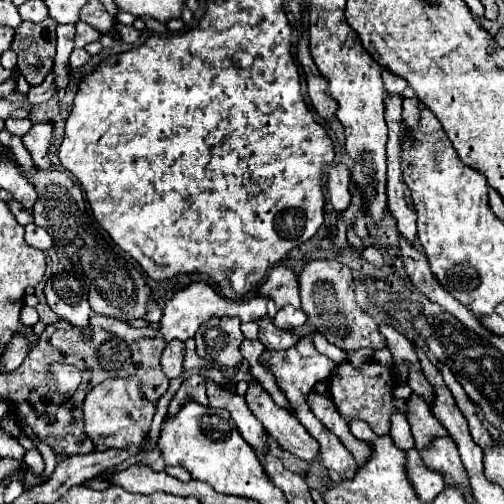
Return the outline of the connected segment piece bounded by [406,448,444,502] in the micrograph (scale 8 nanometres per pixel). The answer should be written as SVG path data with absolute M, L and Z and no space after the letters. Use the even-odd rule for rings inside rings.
M416 448L408 450L408 466L406 468L408 468L408 478L412 480L414 490L422 502L432 502L444 490L442 476L438 472L428 470L422 464L422 458Z

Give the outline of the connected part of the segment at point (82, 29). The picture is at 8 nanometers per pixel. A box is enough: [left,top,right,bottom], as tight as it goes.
[76,22,100,48]

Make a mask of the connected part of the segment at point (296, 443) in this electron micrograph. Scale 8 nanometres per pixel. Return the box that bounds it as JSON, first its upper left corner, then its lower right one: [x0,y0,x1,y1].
[246,380,318,460]

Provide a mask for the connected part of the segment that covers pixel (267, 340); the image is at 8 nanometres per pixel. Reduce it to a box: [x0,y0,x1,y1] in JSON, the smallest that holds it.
[258,316,298,350]

